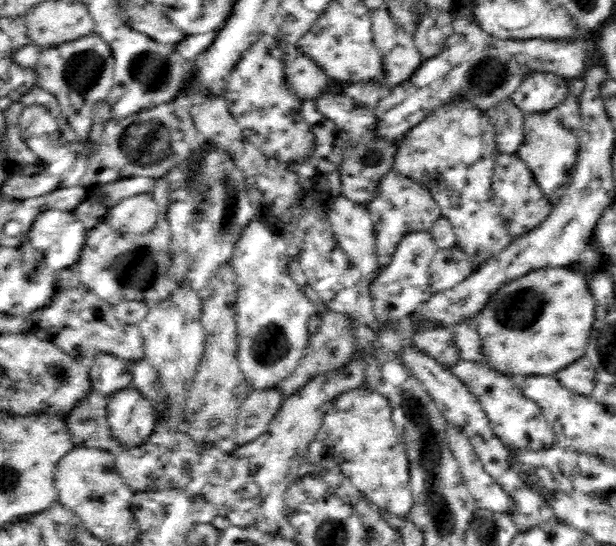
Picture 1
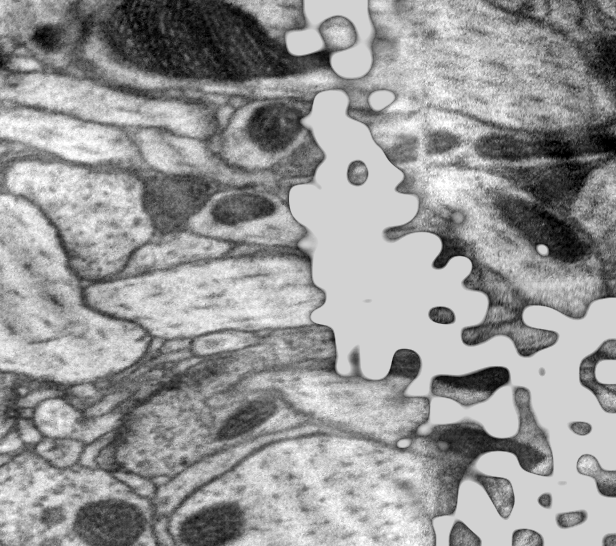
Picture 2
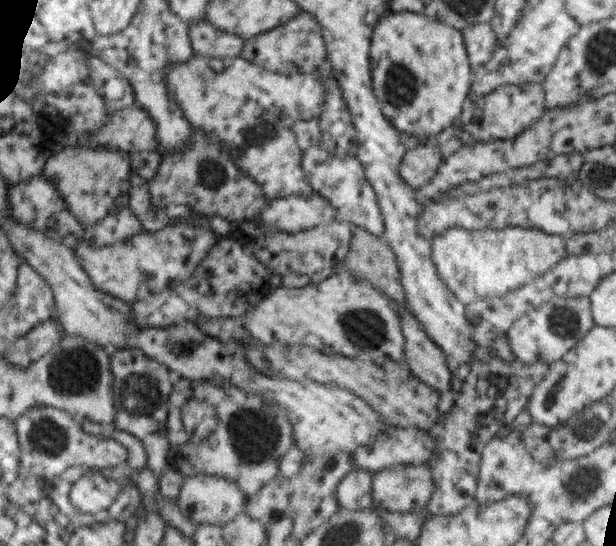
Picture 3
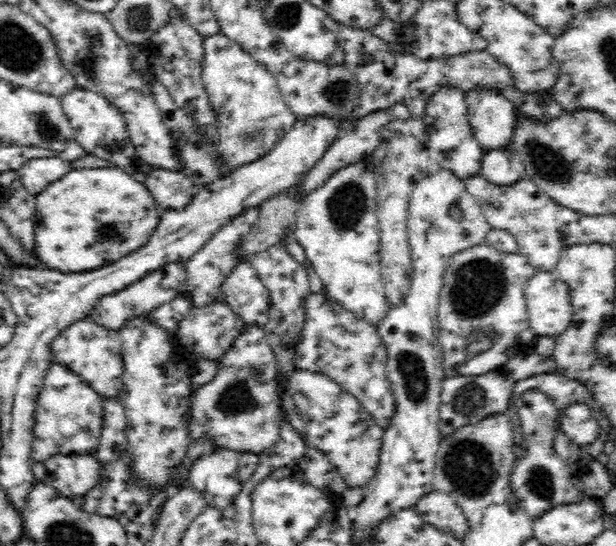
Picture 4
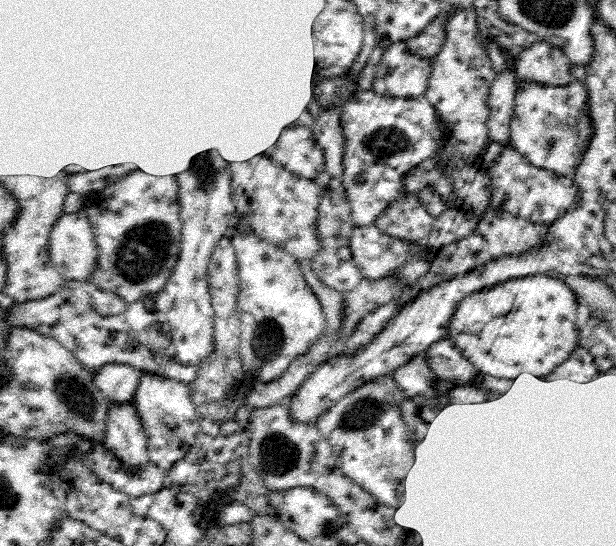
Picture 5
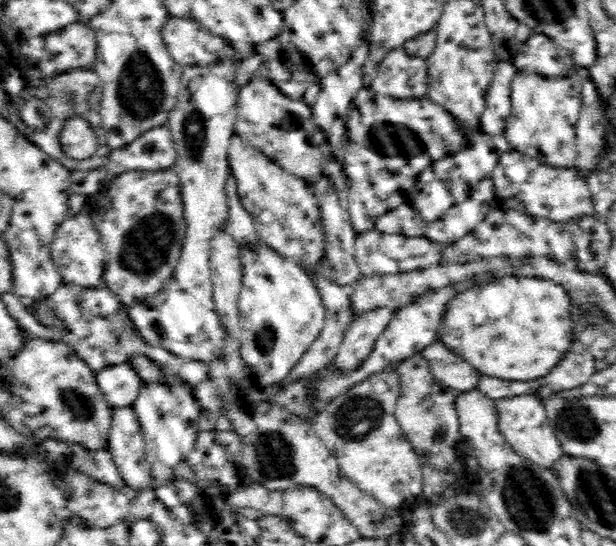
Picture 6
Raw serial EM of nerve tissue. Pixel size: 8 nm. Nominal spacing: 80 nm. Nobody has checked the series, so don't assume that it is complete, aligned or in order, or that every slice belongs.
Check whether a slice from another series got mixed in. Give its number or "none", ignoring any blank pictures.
2

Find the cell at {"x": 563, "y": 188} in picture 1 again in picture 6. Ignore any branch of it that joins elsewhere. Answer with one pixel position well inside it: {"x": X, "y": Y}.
{"x": 543, "y": 121}

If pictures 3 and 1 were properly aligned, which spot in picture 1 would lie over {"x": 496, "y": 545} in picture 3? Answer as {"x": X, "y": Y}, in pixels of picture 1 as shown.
{"x": 97, "y": 528}

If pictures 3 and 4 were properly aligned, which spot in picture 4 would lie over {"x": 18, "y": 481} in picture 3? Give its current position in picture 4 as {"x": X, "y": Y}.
{"x": 587, "y": 496}

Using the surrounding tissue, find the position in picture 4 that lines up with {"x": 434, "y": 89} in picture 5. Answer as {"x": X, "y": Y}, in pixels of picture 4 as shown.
{"x": 182, "y": 457}

